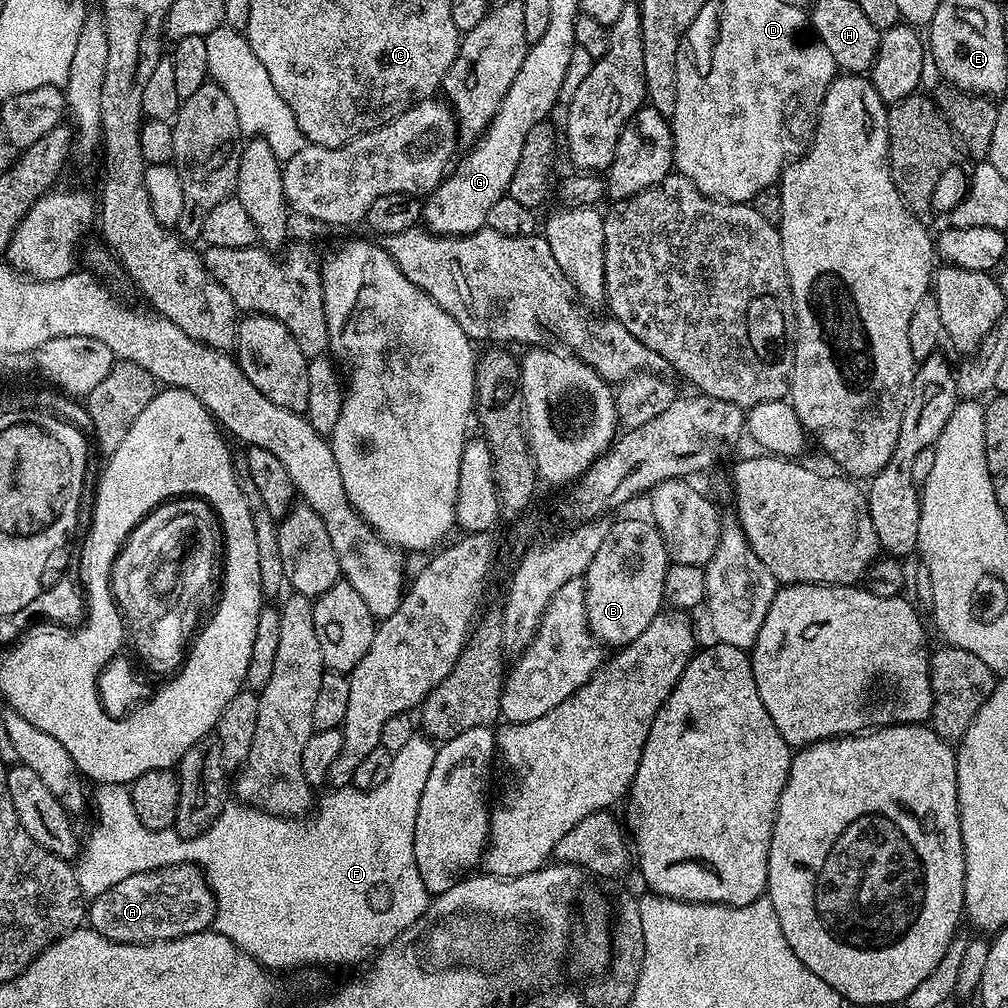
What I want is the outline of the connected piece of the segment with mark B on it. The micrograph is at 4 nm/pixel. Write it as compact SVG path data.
M644 520L613 523L582 577L588 628L601 645L613 644L616 650L634 642L666 604L664 582L670 561L660 531Z

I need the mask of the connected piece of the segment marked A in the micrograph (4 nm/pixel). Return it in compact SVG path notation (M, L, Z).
M175 864L169 868L155 868L153 872L130 874L95 897L86 908L86 920L90 927L116 944L153 944L156 940L173 940L186 934L207 932L213 927L215 919L216 899L212 887L194 864Z

